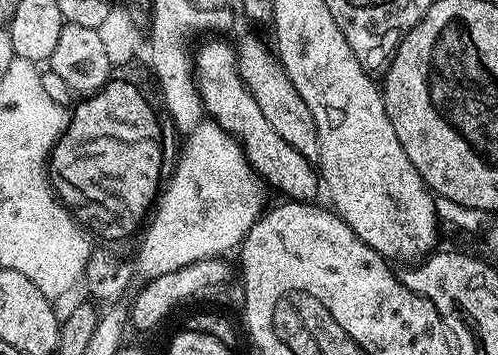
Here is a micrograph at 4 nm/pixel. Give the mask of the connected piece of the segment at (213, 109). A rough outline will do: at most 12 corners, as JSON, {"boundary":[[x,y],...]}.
{"boundary":[[223,40],[193,56],[201,108],[291,202],[321,192],[316,165],[261,114]]}

